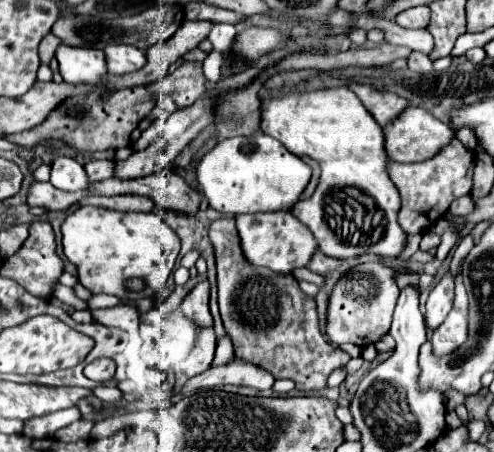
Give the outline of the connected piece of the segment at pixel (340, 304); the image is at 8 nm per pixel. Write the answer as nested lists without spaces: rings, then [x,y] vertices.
[[[362,263],[356,265],[348,275],[344,275],[338,285],[334,287],[332,295],[330,295],[330,307],[328,307],[328,325],[326,325],[326,335],[334,345],[342,345],[342,343],[356,343],[360,347],[376,343],[380,337],[384,337],[390,331],[390,323],[392,323],[392,313],[398,301],[398,287],[394,283],[394,269],[382,265],[382,263]]]

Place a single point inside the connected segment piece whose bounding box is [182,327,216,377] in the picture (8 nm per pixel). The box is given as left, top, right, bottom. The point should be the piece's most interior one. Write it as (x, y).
(200, 359)

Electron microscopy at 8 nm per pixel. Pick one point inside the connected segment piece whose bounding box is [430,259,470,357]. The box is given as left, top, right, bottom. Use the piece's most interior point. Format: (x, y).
(454, 331)

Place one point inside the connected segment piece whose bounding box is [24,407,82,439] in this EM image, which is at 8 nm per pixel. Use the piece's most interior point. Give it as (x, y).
(39, 427)

